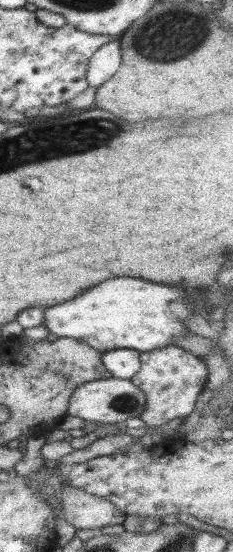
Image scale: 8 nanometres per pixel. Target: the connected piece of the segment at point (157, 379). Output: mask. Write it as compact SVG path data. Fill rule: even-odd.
M173 344L150 352L141 352L139 359L140 368L130 380L146 395L144 412L138 416L144 424L161 427L172 418L184 418L190 414L194 410L194 402L198 400L198 394L206 385L208 372L203 359Z

